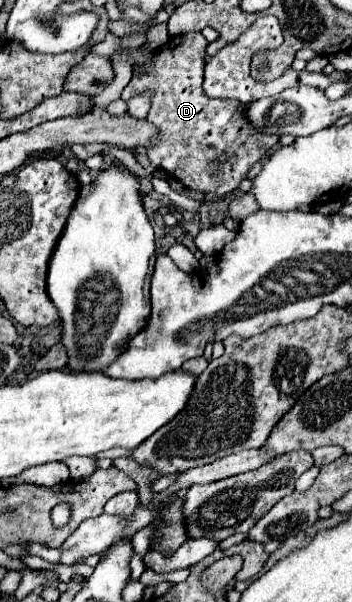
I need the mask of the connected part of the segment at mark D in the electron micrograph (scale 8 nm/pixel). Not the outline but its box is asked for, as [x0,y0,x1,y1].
[121,33,277,195]

